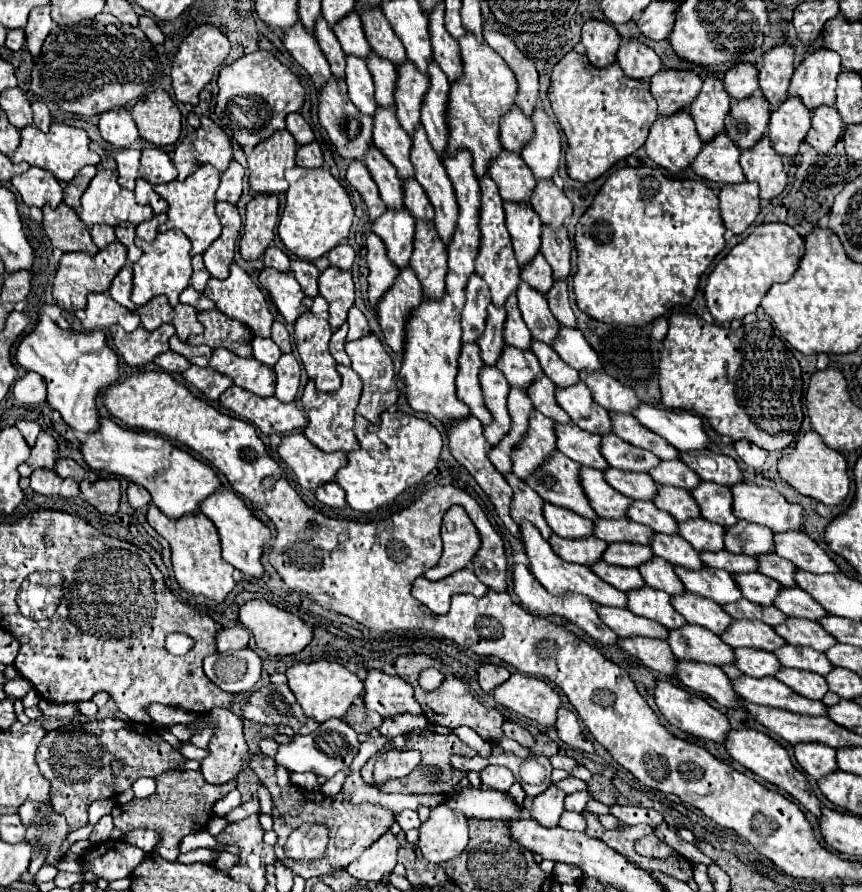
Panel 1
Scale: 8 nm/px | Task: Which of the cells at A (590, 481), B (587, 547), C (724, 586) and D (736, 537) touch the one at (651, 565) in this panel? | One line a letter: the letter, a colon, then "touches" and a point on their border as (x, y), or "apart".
A: apart
B: apart
C: touches (678, 578)
D: apart

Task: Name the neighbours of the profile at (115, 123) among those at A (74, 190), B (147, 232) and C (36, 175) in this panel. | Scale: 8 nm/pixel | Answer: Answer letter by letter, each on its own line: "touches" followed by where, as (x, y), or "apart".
A: apart
B: apart
C: apart

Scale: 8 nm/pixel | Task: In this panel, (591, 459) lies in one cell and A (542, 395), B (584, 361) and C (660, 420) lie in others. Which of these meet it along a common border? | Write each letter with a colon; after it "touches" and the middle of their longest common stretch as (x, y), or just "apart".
A: touches (562, 423)
B: apart
C: apart

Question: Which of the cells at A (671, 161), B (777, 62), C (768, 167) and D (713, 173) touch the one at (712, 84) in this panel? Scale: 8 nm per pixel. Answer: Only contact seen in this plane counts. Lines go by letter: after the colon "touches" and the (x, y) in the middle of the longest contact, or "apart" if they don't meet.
A: touches (695, 125)
B: apart
C: apart
D: touches (714, 138)

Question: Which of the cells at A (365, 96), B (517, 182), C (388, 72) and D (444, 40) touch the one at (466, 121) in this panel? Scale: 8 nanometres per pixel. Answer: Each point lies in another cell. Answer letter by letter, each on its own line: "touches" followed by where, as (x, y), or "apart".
A: apart
B: touches (492, 158)
C: apart
D: touches (459, 60)

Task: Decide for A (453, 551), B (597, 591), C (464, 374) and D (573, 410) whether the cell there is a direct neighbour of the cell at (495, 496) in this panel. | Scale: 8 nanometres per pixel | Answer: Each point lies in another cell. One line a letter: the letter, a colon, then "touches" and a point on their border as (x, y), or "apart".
A: apart
B: touches (518, 529)
C: touches (476, 417)
D: apart

